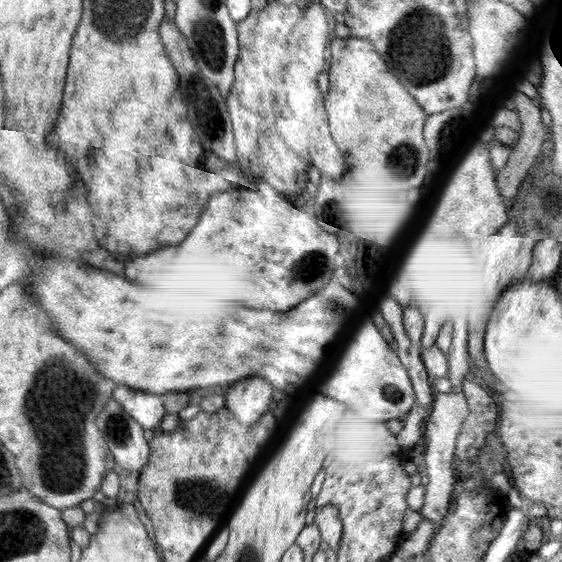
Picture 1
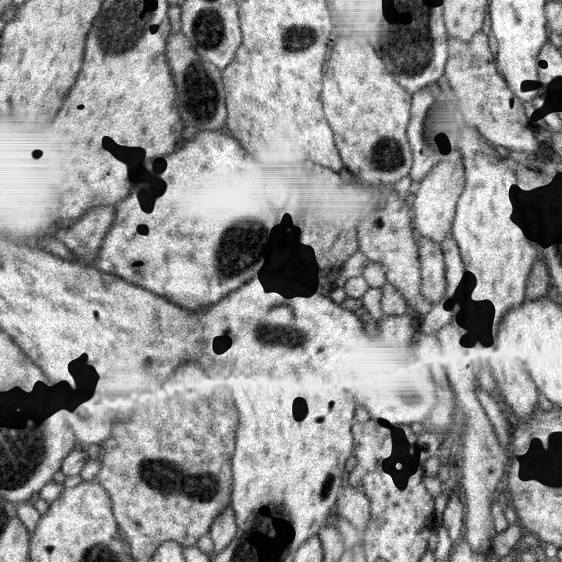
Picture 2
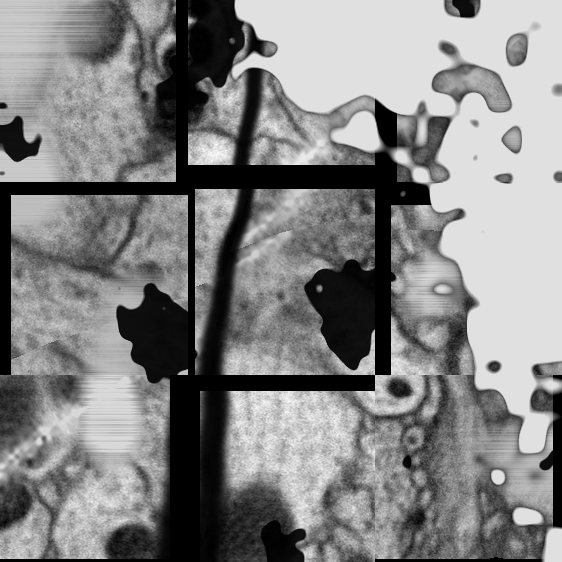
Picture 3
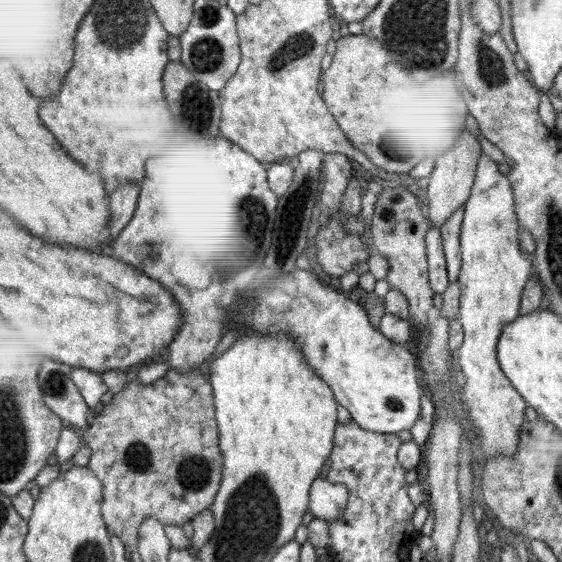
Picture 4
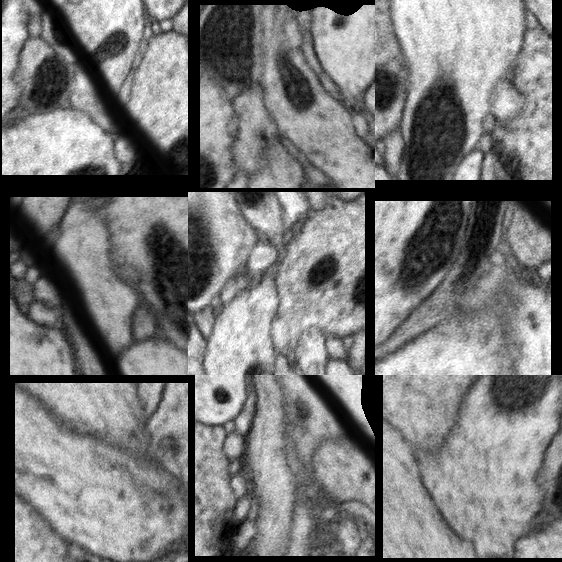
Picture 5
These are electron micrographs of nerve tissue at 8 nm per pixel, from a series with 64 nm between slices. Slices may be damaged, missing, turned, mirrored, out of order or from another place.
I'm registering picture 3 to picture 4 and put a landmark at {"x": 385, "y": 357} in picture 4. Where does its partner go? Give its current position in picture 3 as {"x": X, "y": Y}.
{"x": 417, "y": 362}

